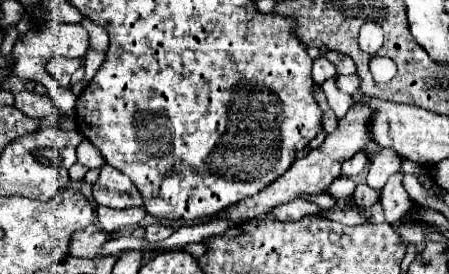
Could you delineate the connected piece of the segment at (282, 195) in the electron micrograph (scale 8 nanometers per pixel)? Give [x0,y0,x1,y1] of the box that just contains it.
[215,106,369,224]

